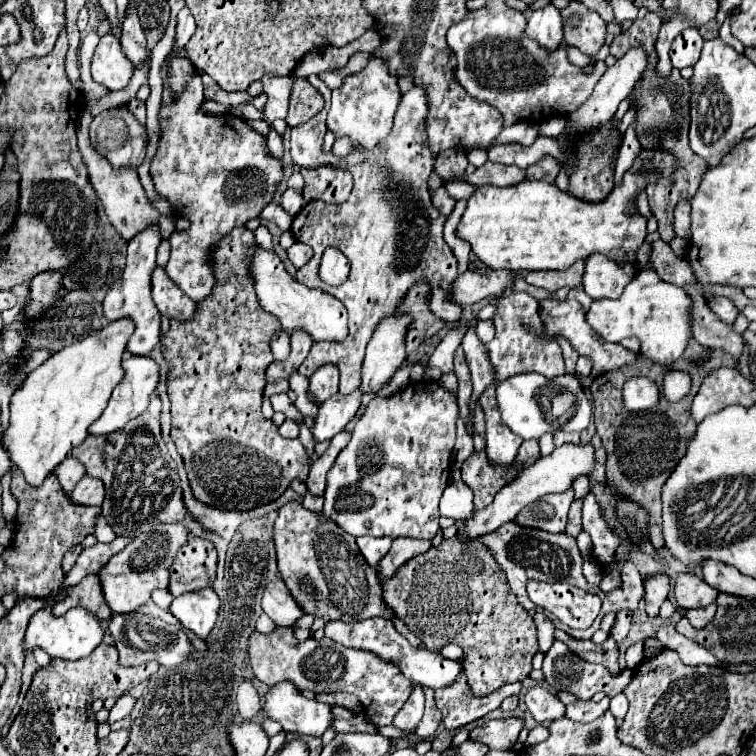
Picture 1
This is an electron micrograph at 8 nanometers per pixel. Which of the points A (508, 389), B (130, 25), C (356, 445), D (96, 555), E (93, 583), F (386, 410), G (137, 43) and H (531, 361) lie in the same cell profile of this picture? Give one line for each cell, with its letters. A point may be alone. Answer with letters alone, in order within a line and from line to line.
A
B G
C F
D
E
H

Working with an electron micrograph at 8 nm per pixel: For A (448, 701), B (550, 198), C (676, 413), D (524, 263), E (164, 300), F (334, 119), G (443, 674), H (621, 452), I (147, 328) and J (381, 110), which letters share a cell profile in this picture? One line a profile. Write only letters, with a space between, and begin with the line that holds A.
A
B D
C H
E
F J
G
I

